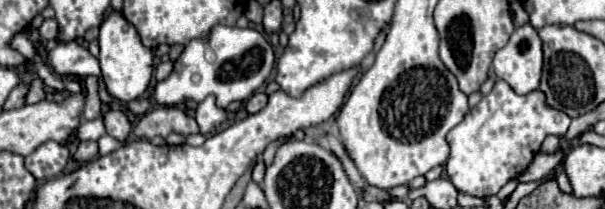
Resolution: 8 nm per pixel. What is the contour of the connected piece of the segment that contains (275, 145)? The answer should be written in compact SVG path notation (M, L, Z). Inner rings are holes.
M289 135L288 137L282 137L276 141L273 141L272 143L270 143L270 145L268 145L268 147L265 149L263 153L263 159L266 167L272 164L275 157L275 153L279 148L280 144L287 142L288 140L290 140L291 137L292 135Z

